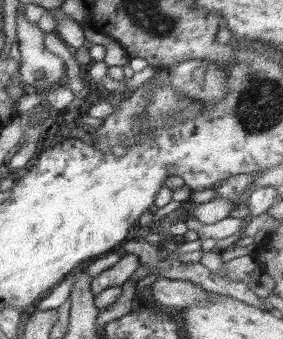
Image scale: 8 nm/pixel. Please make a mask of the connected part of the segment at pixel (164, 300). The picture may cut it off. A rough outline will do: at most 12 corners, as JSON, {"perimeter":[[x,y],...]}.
{"perimeter":[[157,278],[150,287],[158,306],[182,309],[210,300],[188,281]]}

